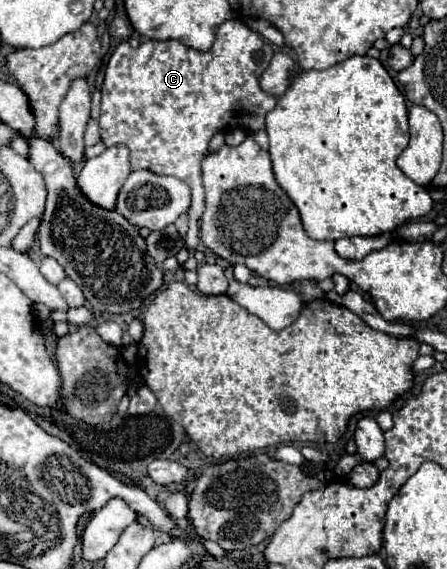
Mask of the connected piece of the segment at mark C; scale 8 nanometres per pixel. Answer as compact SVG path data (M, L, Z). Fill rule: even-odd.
M226 20L218 32L212 48L208 52L192 50L178 40L144 40L138 48L132 48L128 42L122 42L110 56L104 84L101 88L100 136L106 146L124 144L130 150L132 170L150 170L154 174L174 176L184 180L192 188L192 206L188 212L188 236L186 248L190 254L196 252L200 242L198 220L204 212L204 186L202 186L202 160L208 152L208 142L216 132L228 132L236 122L250 120L250 132L264 130L264 116L276 104L274 96L268 96L260 84L254 84L268 68L274 48L260 38L258 32L250 30L238 20Z

